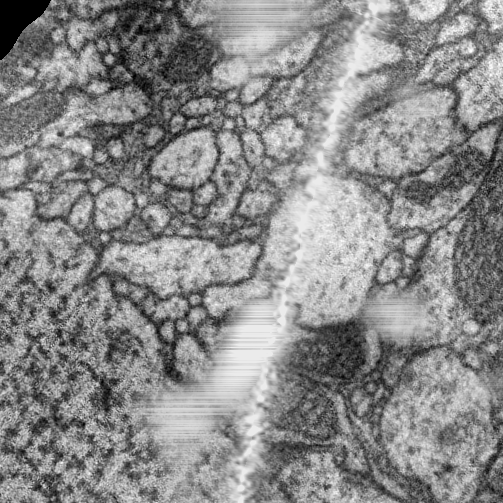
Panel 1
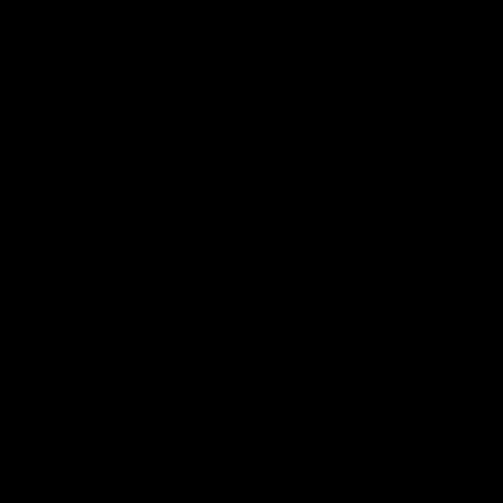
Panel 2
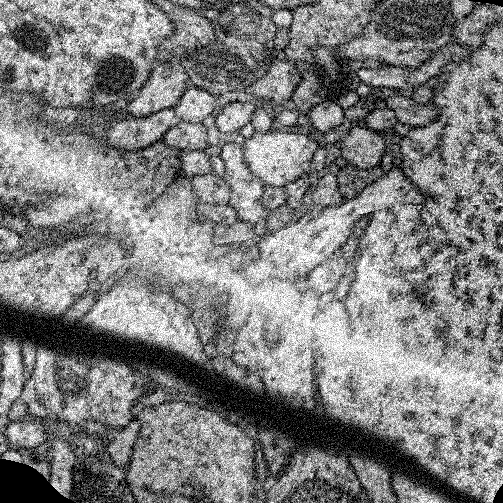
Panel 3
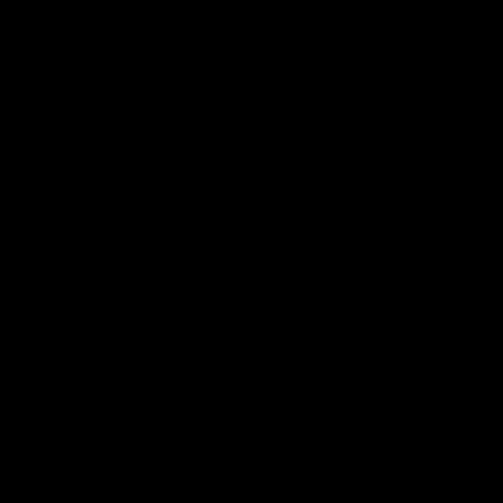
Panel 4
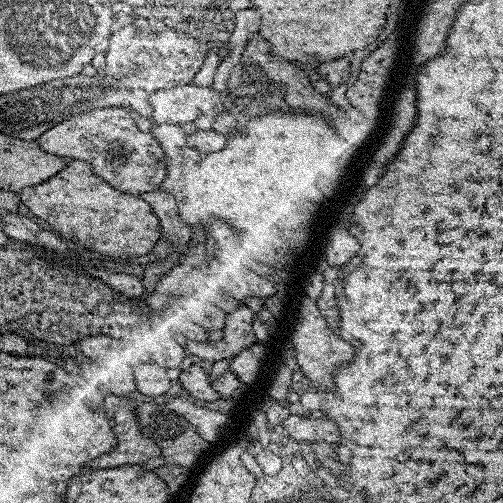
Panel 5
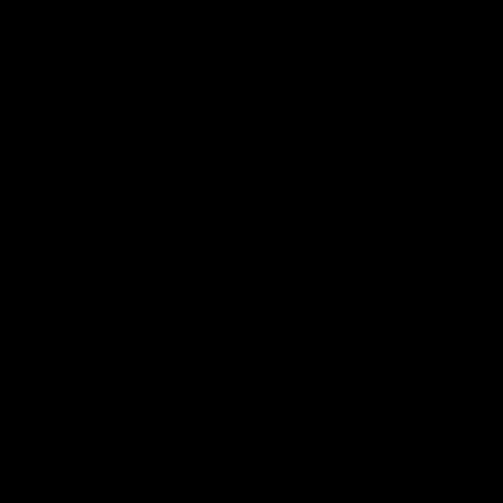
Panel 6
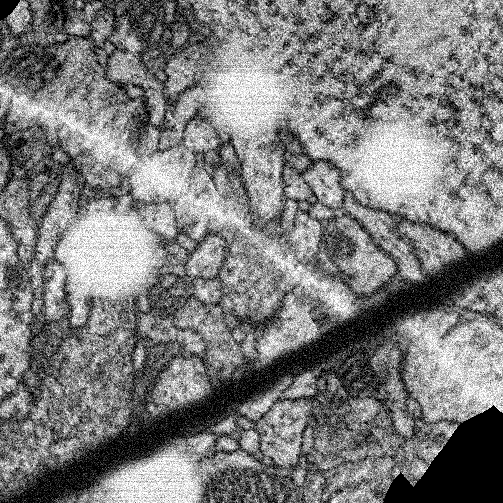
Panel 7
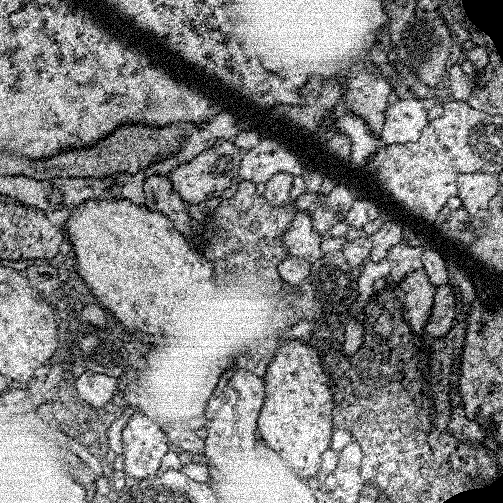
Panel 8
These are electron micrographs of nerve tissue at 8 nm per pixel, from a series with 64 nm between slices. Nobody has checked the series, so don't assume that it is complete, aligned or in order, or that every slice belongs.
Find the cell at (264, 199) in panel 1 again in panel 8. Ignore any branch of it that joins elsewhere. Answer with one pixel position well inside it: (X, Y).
(300, 239)

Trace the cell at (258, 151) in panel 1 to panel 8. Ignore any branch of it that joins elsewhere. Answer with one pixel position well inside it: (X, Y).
(356, 251)

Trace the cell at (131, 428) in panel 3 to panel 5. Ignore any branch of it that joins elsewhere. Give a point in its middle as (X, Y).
(242, 2)

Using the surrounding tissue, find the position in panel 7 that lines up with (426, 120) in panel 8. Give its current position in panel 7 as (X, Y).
(107, 59)

